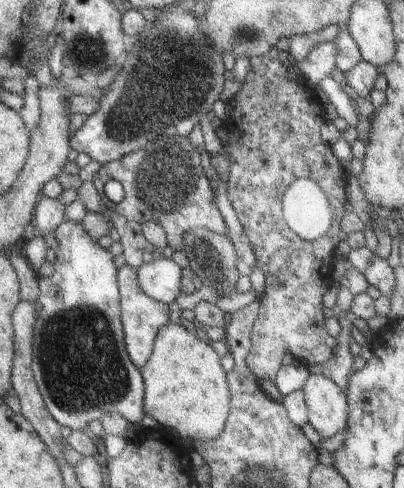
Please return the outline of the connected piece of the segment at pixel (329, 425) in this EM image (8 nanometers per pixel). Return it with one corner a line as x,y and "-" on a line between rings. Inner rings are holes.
311,374
301,386
307,406
308,423
321,436
332,438
347,429
347,394
325,375

